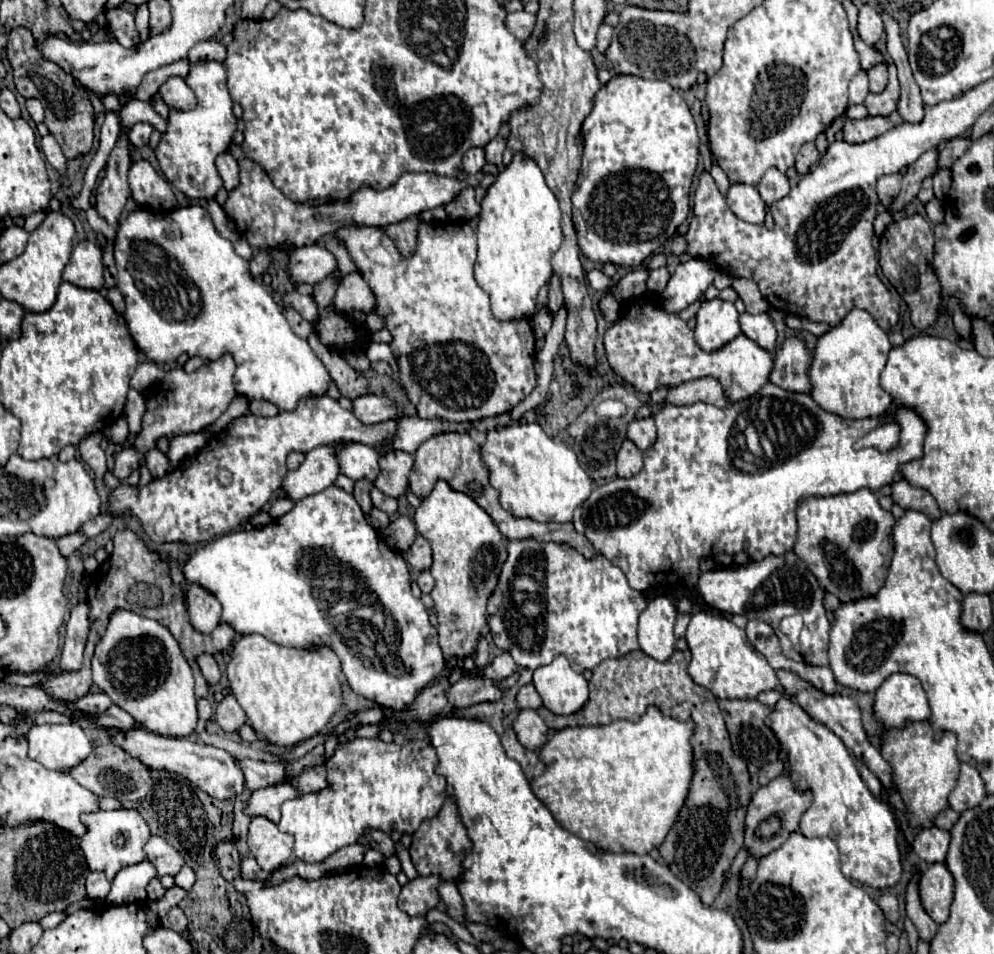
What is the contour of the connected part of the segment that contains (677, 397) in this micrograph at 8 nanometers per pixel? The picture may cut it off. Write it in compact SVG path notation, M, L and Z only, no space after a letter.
M711 376L683 382L675 388L669 388L669 394L667 394L667 402L673 402L673 404L679 404L679 406L695 404L699 400L705 402L705 404L717 406L717 408L725 408L729 404L721 382L711 378Z

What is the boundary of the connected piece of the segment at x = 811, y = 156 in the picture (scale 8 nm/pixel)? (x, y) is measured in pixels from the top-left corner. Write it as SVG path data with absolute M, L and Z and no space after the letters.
M807 142L807 144L803 144L803 148L801 148L799 154L797 154L795 168L797 168L797 172L803 176L803 174L809 172L809 168L811 168L817 160L819 160L819 152L817 152L817 148L815 148L815 142Z

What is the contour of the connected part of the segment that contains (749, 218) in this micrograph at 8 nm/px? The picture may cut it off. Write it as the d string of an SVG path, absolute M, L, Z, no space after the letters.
M731 184L729 192L725 194L729 208L745 222L763 224L767 216L767 206L761 200L759 192L747 184Z

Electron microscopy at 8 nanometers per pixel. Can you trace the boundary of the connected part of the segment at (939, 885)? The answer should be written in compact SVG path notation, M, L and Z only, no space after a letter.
M943 862L931 864L921 874L919 894L921 894L921 902L923 902L923 908L927 910L927 914L937 924L943 924L949 916L949 908L951 908L951 902L955 896L955 878Z

